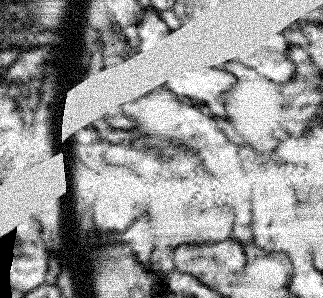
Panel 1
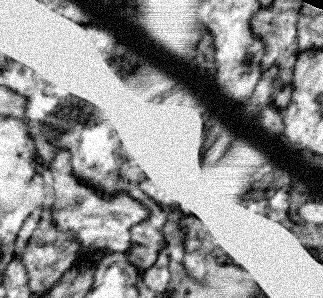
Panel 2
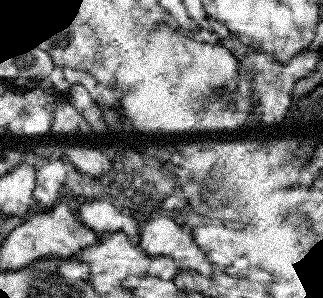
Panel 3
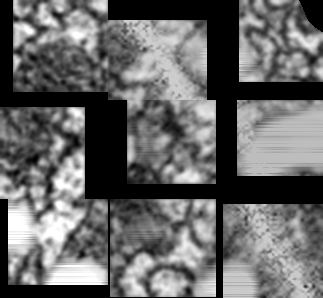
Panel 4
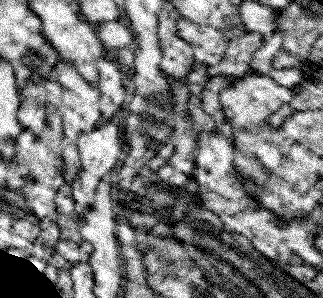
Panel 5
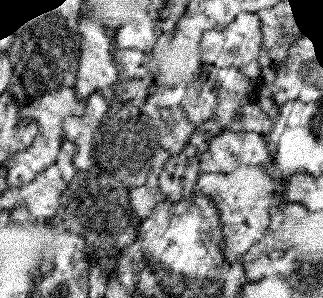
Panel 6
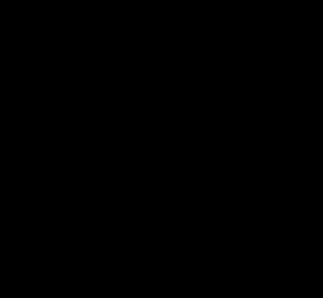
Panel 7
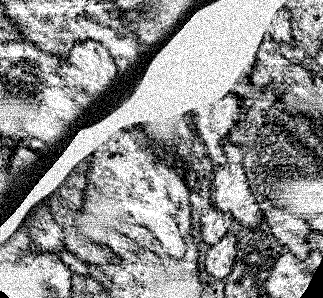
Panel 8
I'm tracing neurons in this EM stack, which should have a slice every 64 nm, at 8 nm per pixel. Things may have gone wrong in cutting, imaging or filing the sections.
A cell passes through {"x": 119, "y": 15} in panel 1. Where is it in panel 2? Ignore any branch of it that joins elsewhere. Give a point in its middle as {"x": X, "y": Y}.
{"x": 231, "y": 10}

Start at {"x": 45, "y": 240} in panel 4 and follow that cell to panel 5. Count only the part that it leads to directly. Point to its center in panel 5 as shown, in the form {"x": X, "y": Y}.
{"x": 100, "y": 153}

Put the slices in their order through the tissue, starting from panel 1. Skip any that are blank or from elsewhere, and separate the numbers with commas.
1, 5, 3, 2, 6, 8, 4

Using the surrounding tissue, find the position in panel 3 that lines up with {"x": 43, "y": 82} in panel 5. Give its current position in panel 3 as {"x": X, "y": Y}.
{"x": 73, "y": 287}

